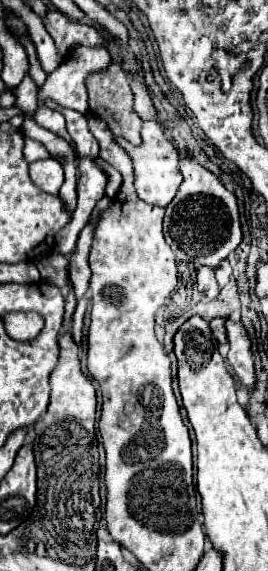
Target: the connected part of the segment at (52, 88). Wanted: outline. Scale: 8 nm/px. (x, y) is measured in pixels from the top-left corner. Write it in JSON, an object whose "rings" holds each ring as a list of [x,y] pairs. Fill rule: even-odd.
{"rings":[[[75,47],[67,61],[57,67],[39,89],[38,105],[41,106],[45,99],[57,99],[61,105],[75,109],[79,113],[89,113],[87,89],[85,81],[89,75],[107,69],[111,65],[111,55],[107,49],[87,49]]]}

